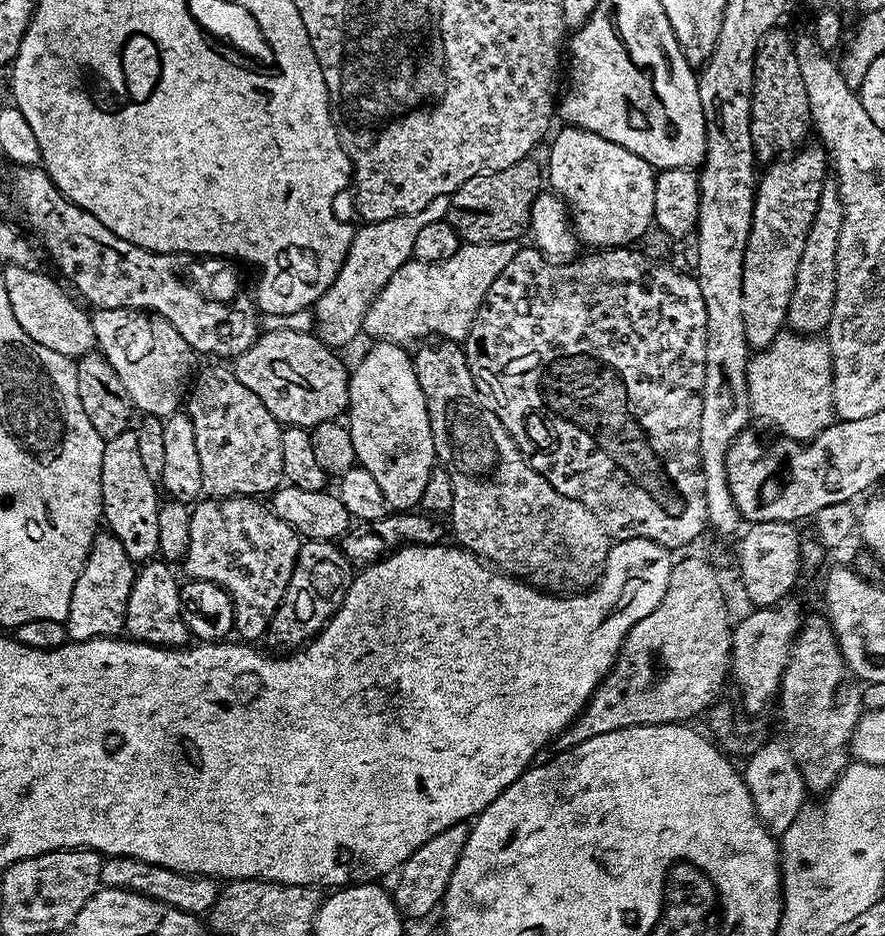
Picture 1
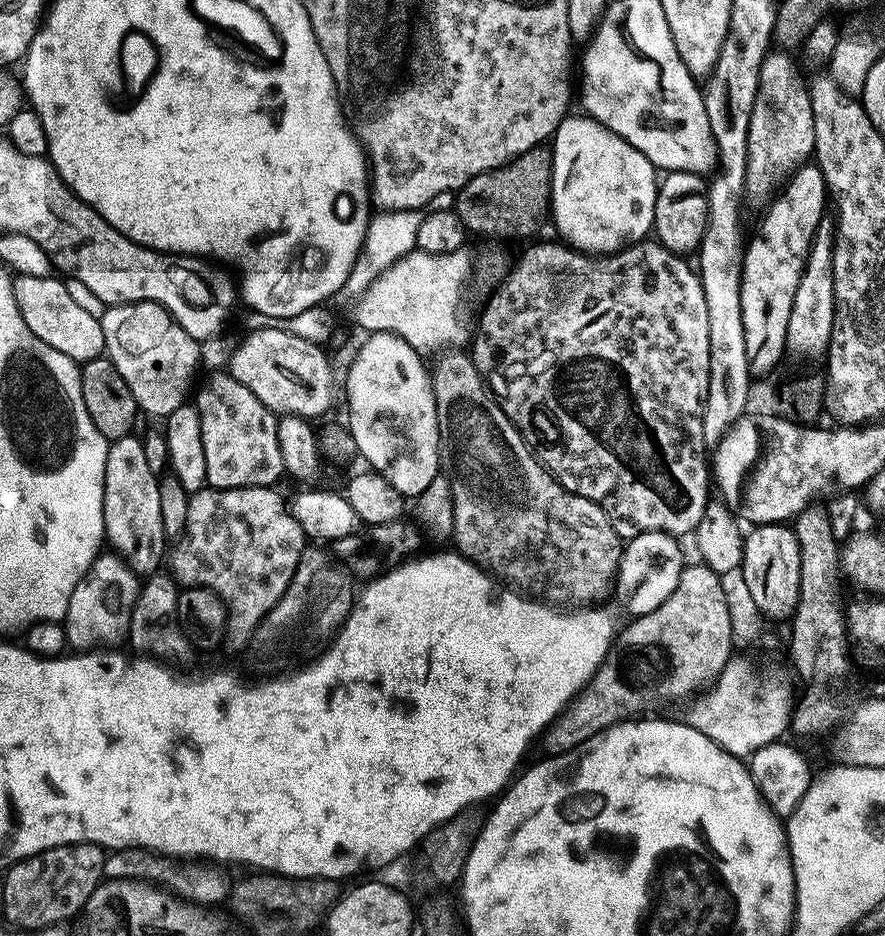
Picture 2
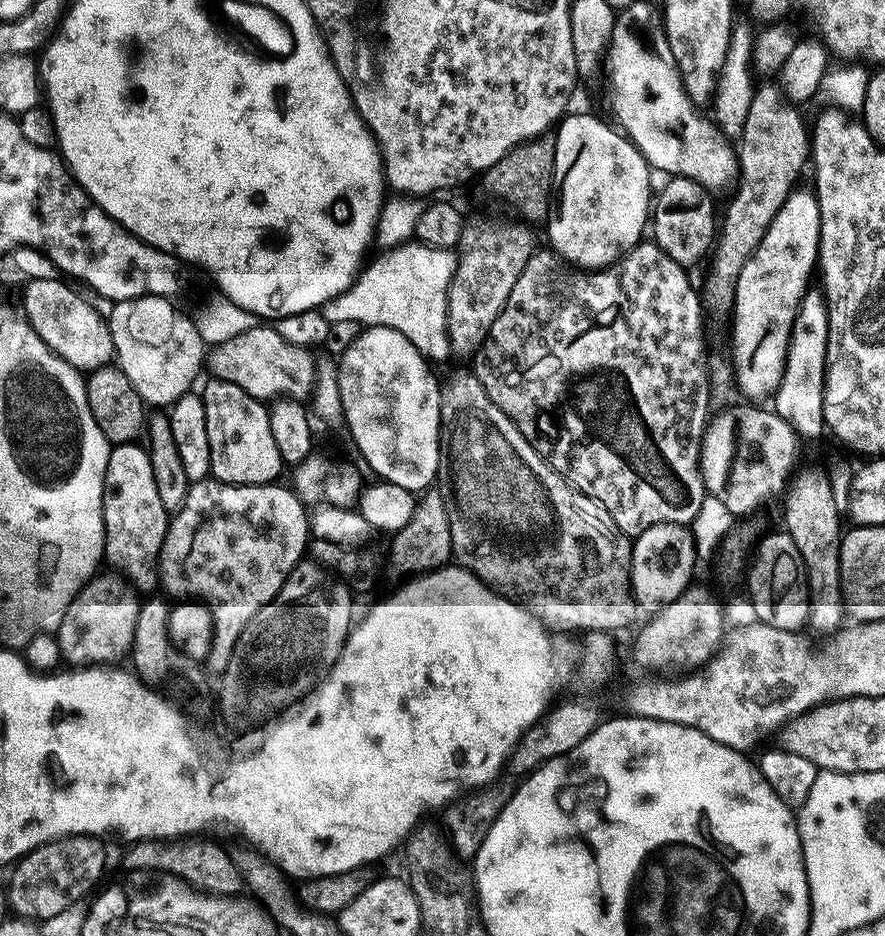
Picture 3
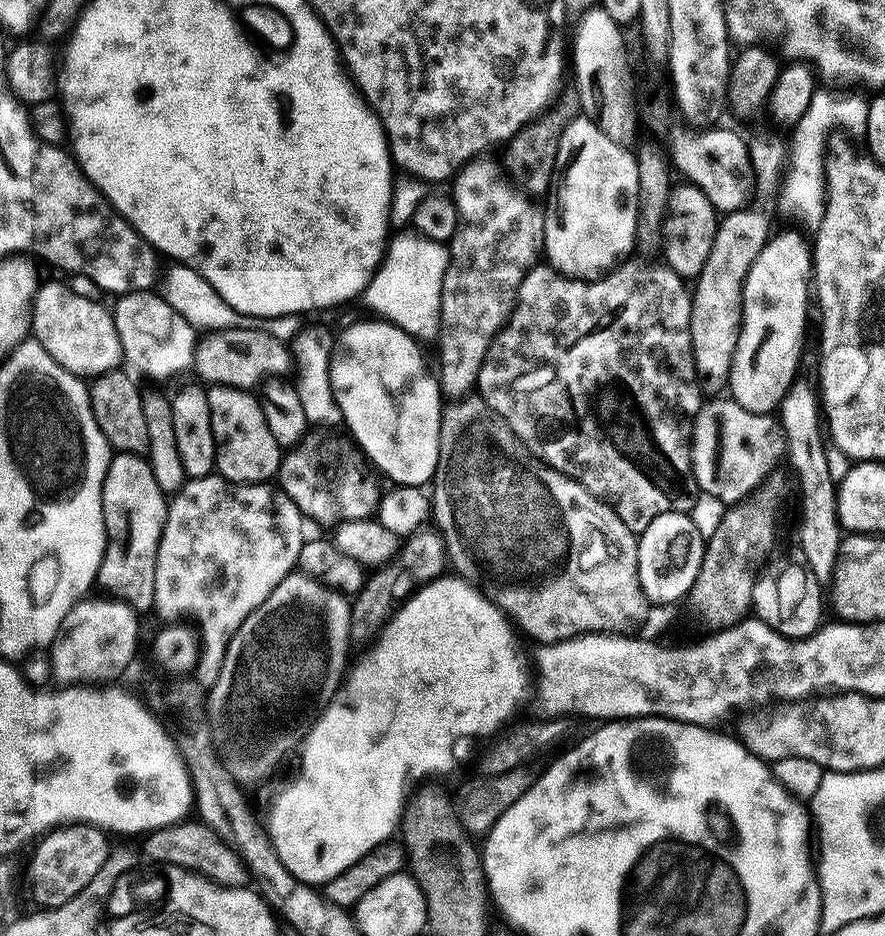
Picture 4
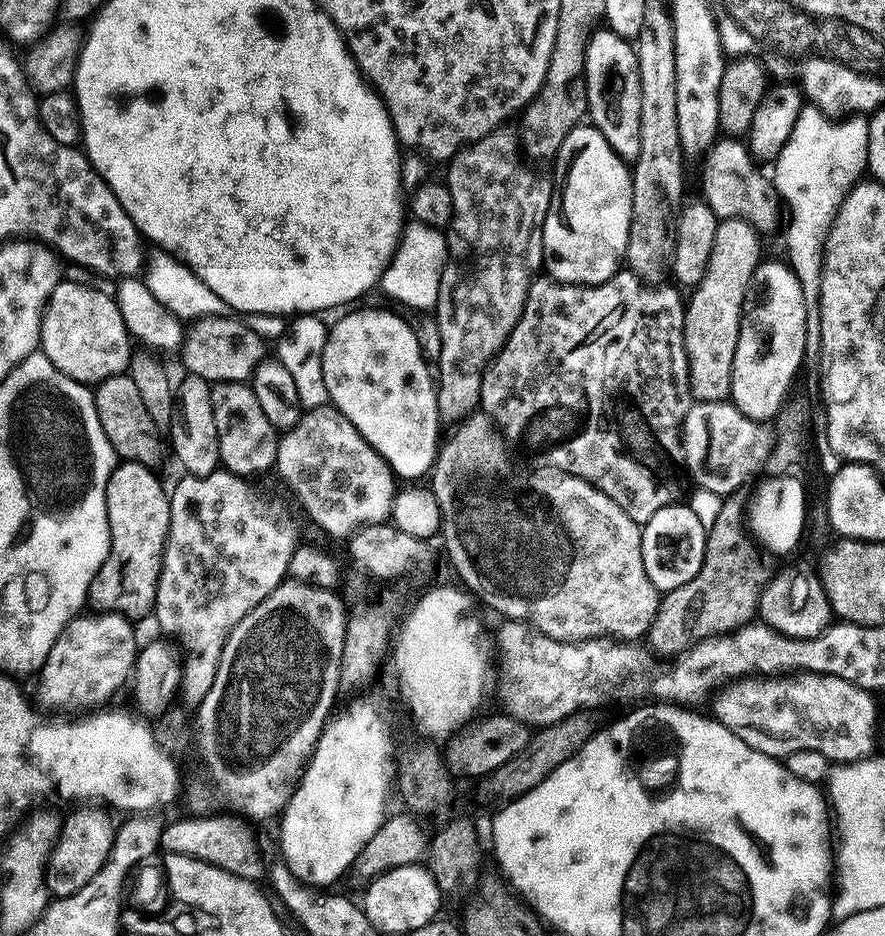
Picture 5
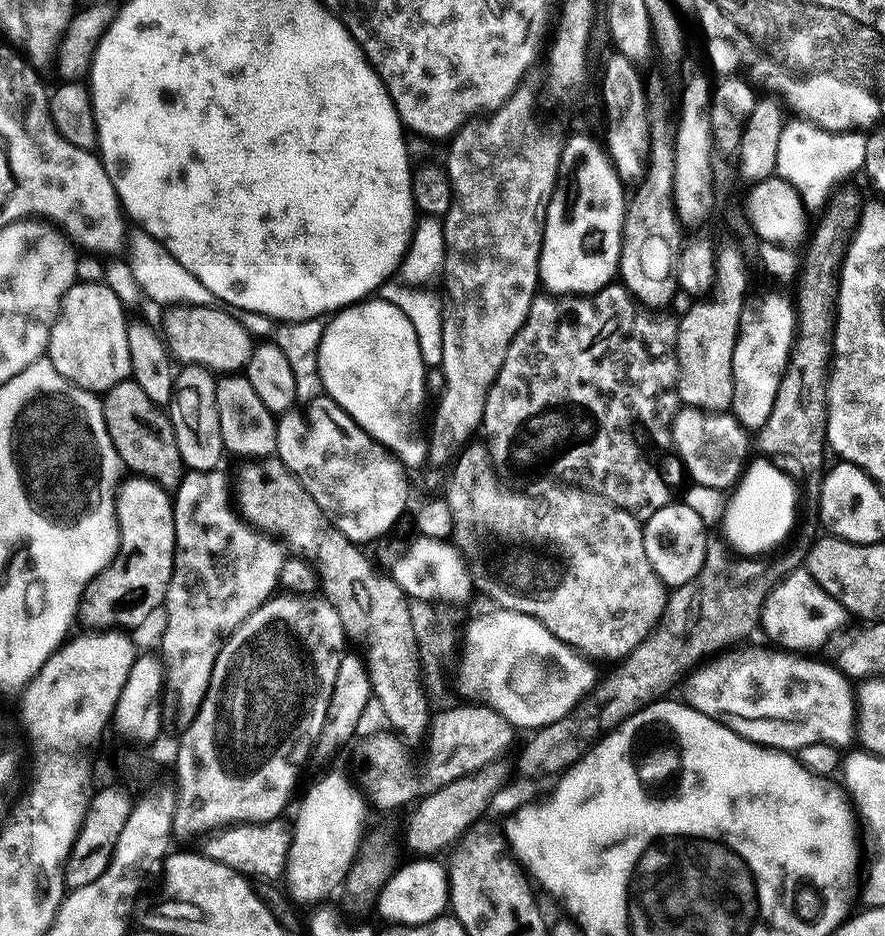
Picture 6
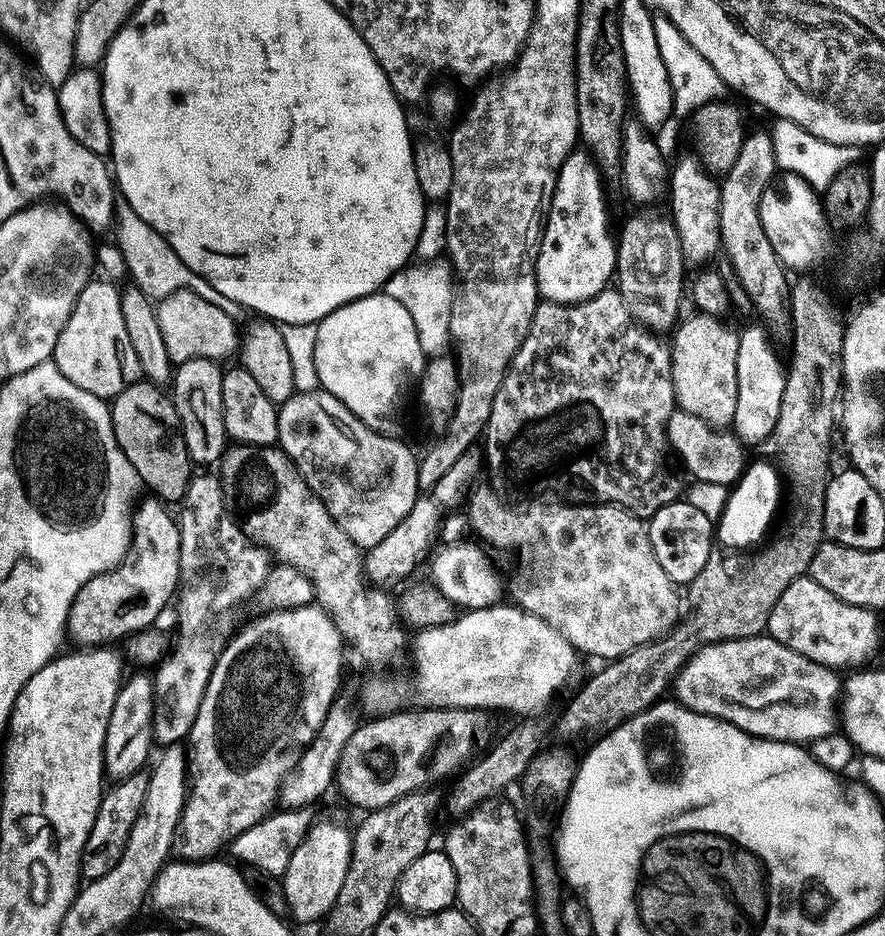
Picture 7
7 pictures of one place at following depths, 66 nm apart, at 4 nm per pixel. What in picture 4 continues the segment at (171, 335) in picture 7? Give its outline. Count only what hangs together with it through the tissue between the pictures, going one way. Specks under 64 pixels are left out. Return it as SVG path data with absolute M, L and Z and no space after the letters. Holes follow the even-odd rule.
M217 328L208 330L197 339L192 355L194 372L209 385L228 384L232 388L252 390L265 379L266 374L284 374L290 368L290 352L271 331L258 328Z

